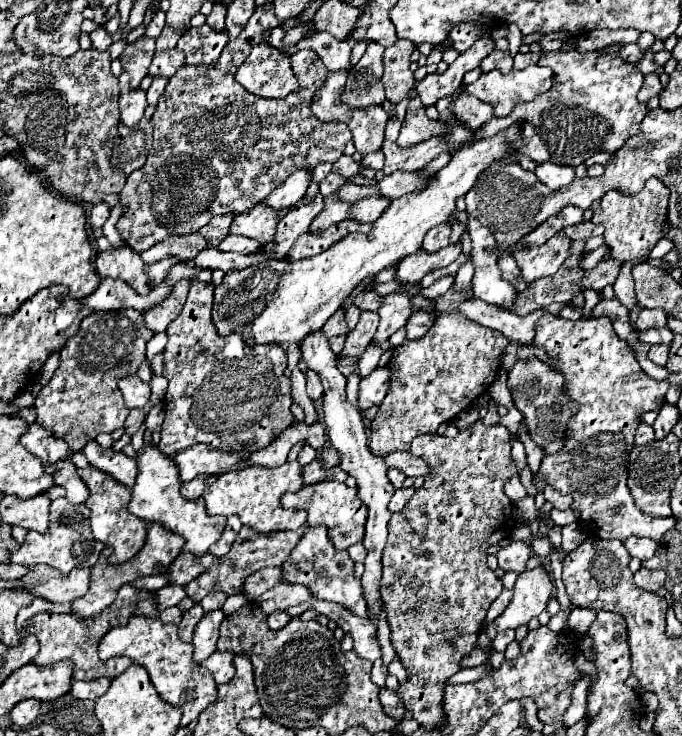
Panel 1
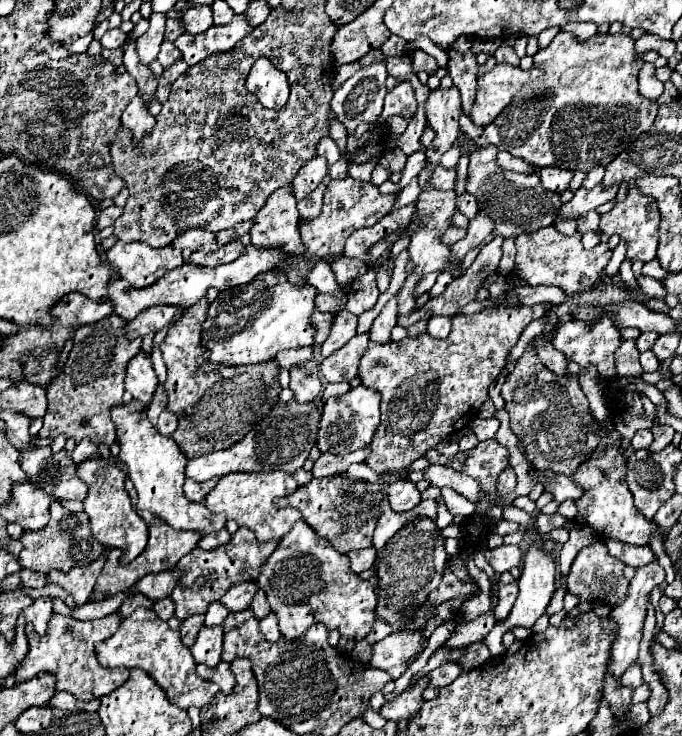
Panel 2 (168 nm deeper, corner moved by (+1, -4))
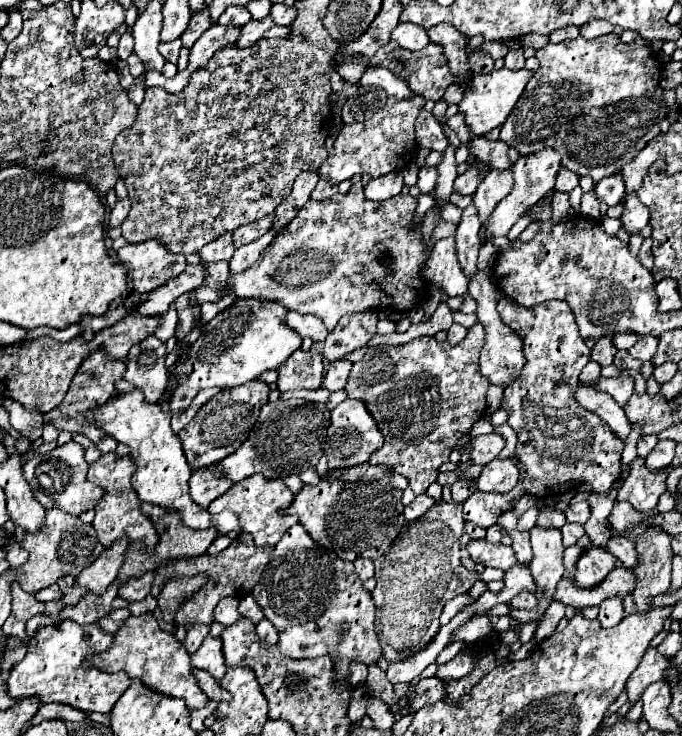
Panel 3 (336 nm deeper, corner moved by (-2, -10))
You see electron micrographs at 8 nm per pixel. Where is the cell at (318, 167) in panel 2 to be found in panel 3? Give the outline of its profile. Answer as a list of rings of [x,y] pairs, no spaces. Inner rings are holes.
[[[414,95],[404,101],[390,97],[388,103],[370,121],[344,125],[336,137],[332,153],[318,169],[320,179],[326,179],[328,183],[336,185],[344,179],[352,179],[358,173],[380,177],[390,171],[406,167],[416,153],[414,119],[422,107],[424,107],[424,99],[420,95]]]

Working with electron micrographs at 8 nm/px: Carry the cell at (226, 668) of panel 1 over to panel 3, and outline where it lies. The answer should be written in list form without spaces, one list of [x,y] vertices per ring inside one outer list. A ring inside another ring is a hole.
[[[194,669],[194,677],[198,679],[200,689],[202,689],[202,691],[212,699],[212,701],[220,703],[220,701],[230,701],[230,699],[232,699],[232,695],[230,695],[226,689],[222,689],[220,681],[218,681],[218,679],[214,679],[208,671]]]

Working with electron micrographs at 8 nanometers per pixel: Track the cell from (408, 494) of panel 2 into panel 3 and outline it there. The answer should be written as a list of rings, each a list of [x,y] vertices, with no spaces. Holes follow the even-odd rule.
[[[426,493],[416,495],[416,499],[414,499],[410,505],[404,507],[404,517],[406,517],[406,521],[414,521],[414,519],[418,519],[418,517],[424,515],[434,503],[436,503],[436,501],[434,501],[432,497],[428,497]]]

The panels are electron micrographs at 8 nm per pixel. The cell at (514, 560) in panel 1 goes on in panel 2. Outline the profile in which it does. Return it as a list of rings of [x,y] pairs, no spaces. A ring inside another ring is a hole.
[[[501,545],[495,549],[485,549],[485,559],[495,573],[503,573],[503,571],[509,571],[511,567],[521,565],[523,551],[519,545]]]

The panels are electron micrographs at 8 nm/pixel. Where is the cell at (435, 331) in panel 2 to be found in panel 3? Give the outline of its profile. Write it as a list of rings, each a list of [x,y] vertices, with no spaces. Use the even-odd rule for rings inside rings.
[[[454,323],[450,329],[448,329],[448,343],[450,345],[458,345],[462,339],[466,337],[466,329],[462,327],[462,325],[458,325],[458,323]]]

